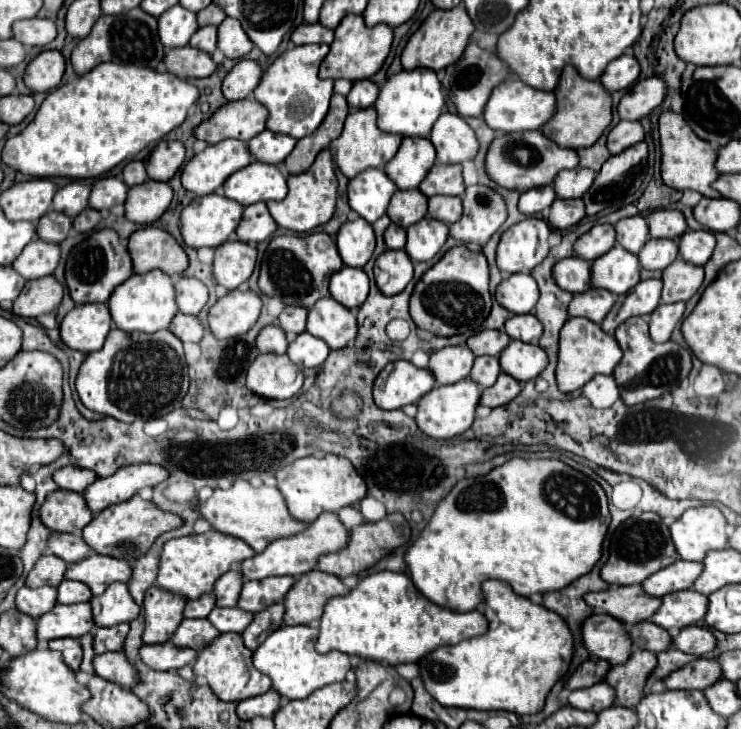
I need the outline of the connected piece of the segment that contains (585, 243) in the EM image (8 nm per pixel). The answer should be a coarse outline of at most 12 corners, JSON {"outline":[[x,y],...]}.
{"outline":[[612,224],[594,226],[576,240],[576,254],[588,262],[616,244]]}

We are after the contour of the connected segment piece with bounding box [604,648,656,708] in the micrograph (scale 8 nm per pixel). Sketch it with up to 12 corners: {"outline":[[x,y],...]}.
{"outline":[[632,650],[604,682],[616,690],[616,702],[634,708],[642,686],[656,666],[656,654]]}

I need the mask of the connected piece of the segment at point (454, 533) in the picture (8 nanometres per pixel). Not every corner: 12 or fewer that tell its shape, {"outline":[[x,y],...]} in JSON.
{"outline":[[560,460],[462,478],[404,560],[434,604],[558,590],[602,556],[602,486]]}

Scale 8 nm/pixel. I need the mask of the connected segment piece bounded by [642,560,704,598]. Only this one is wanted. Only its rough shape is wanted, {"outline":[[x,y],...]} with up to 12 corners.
{"outline":[[676,560],[642,582],[646,594],[686,590],[700,576],[702,562]]}

